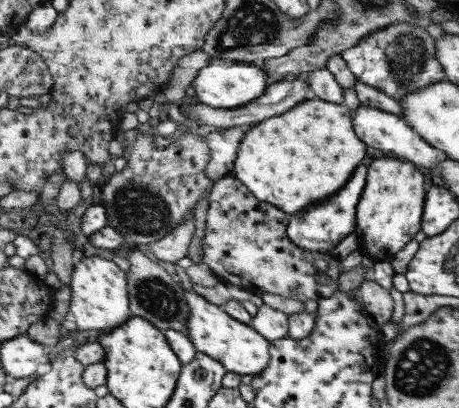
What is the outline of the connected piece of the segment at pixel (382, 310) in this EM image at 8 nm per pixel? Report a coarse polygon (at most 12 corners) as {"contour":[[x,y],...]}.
{"contour":[[363,282],[356,292],[367,312],[382,325],[391,320],[395,302],[389,289]]}

